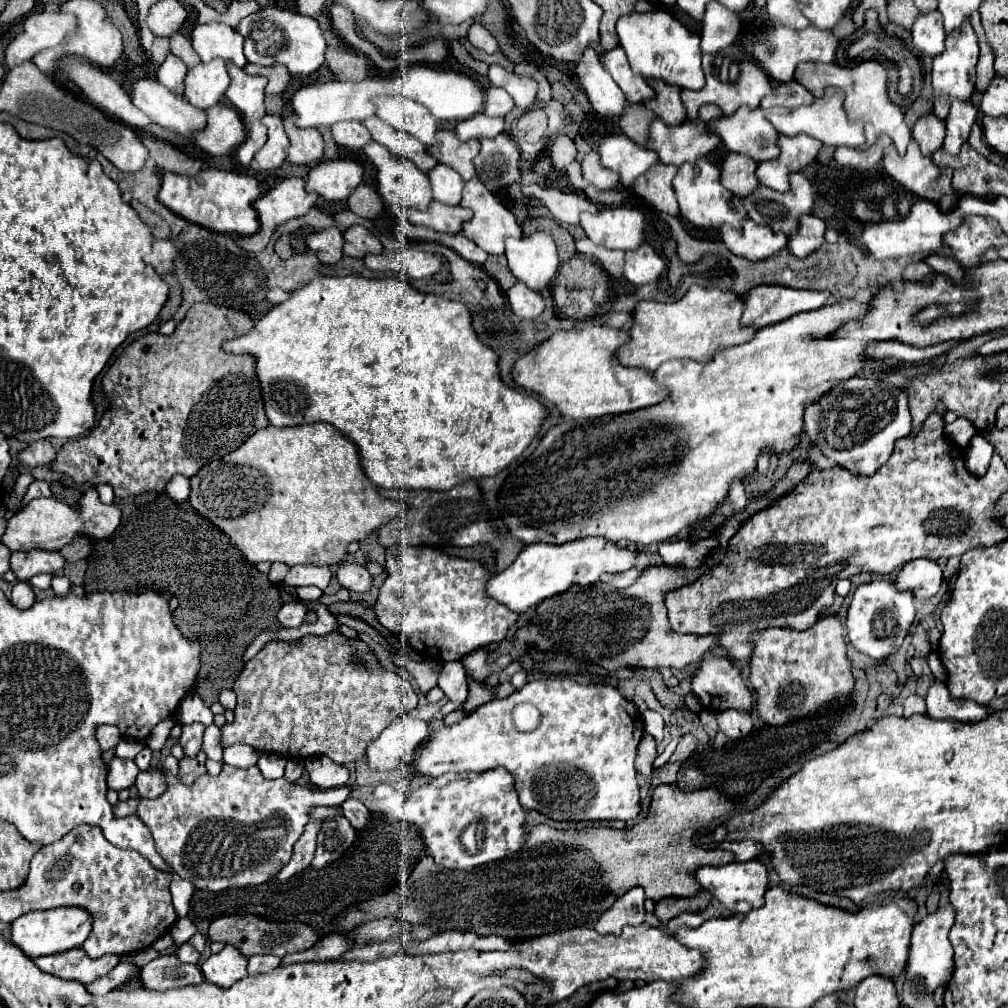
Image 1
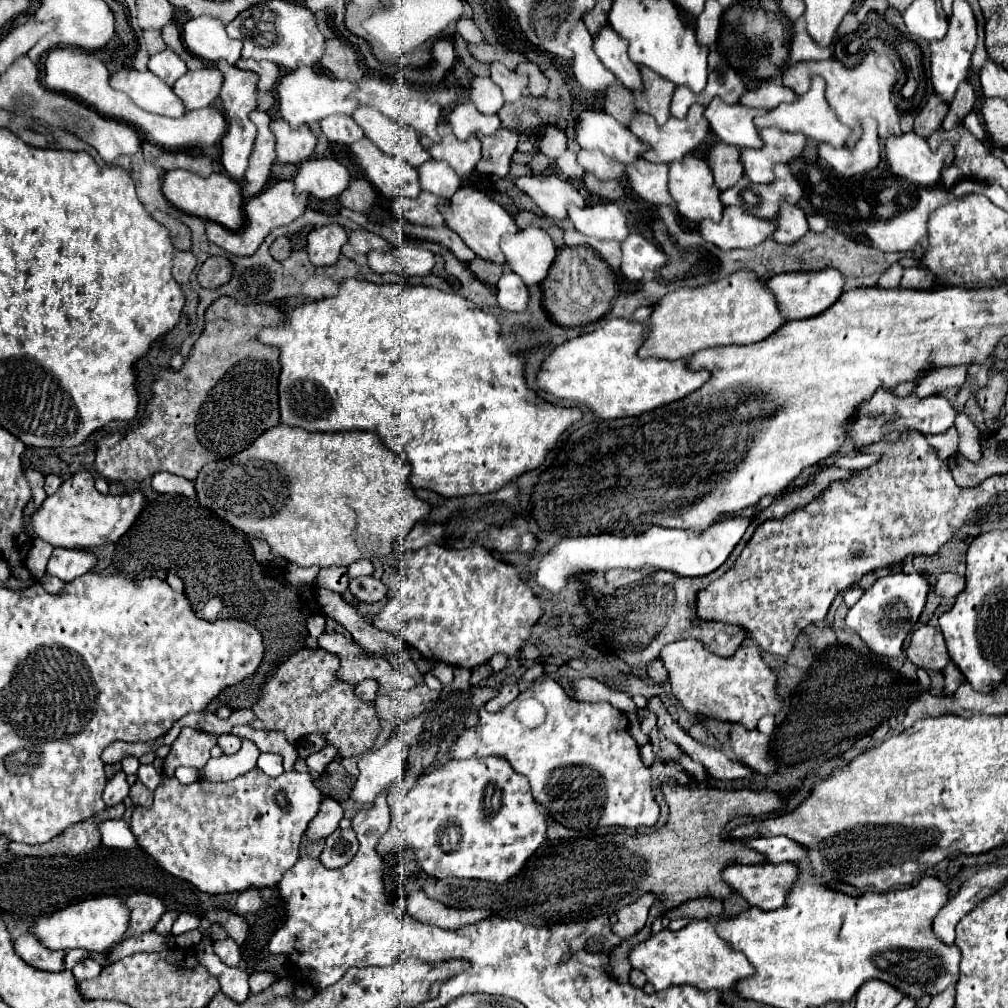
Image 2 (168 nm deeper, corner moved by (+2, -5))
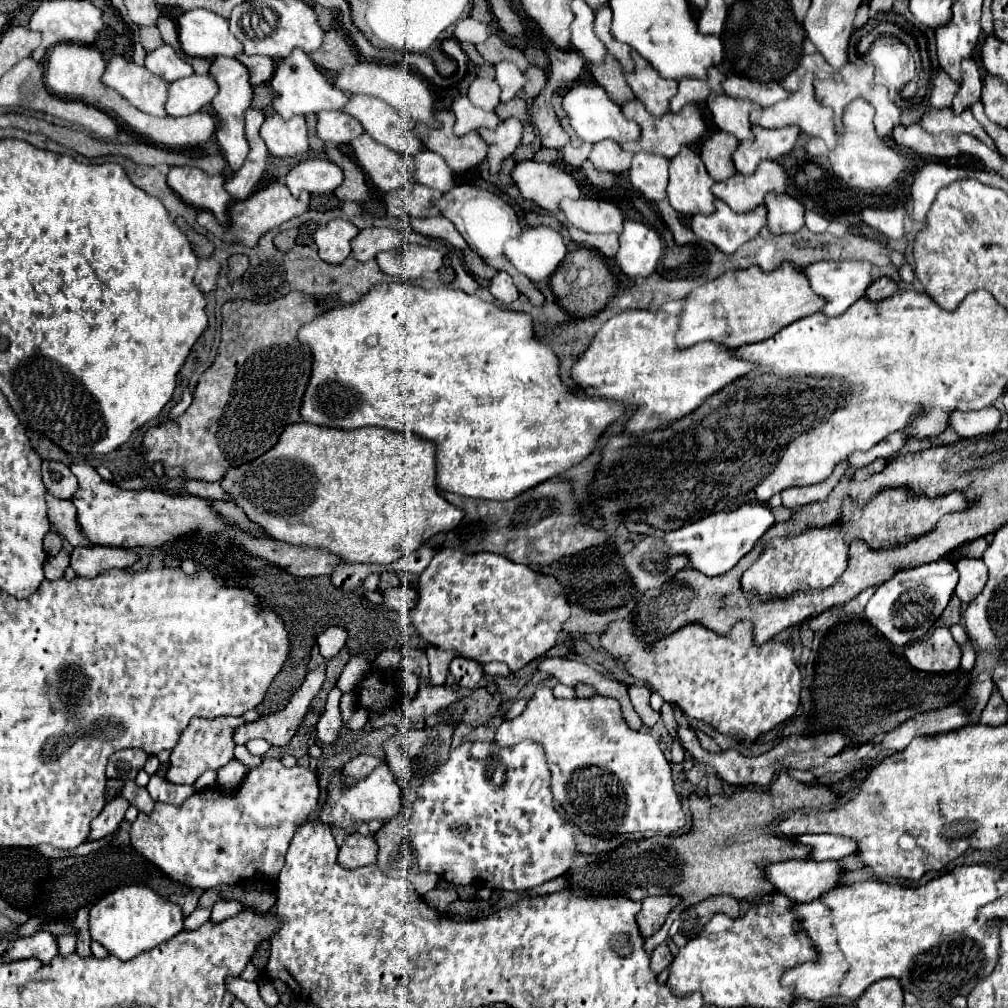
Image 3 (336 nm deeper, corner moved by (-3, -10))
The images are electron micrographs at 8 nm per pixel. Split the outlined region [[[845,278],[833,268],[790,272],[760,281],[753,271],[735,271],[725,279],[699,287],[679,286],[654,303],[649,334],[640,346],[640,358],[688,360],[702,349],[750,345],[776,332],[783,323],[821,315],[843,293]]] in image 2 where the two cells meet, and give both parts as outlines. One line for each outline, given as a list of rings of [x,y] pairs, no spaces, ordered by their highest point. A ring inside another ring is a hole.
[[[827,268],[816,272],[790,272],[776,275],[765,281],[765,285],[775,297],[780,314],[787,322],[821,315],[843,293],[844,281],[845,278],[838,270]]]
[[[747,269],[699,287],[679,286],[652,306],[649,334],[638,351],[640,358],[688,360],[702,349],[762,341],[785,323],[765,282]]]

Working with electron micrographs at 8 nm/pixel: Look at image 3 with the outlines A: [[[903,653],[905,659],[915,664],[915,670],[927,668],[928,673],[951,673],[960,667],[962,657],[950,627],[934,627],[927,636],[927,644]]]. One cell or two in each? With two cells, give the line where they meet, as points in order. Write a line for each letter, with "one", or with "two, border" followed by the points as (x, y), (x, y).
A: one

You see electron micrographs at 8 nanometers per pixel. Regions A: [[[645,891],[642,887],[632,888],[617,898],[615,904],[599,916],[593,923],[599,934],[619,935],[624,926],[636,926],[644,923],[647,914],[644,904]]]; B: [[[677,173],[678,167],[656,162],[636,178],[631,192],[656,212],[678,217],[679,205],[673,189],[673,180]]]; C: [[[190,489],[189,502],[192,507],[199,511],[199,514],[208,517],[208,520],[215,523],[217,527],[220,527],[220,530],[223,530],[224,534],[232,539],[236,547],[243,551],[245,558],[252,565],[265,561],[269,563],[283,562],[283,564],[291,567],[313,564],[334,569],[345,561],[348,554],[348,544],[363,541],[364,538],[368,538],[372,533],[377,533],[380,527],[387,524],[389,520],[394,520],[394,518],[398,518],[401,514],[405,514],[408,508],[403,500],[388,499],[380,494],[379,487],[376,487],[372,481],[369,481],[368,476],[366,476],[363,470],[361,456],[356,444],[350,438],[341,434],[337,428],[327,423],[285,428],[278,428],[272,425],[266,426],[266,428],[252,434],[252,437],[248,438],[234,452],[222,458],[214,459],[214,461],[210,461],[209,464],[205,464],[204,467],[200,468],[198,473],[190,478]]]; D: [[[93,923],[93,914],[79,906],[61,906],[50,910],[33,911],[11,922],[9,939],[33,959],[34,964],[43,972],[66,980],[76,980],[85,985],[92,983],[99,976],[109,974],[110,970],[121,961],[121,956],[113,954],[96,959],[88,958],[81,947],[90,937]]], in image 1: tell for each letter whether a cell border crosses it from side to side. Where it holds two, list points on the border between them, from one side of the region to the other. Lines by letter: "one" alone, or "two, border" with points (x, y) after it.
A: one
B: one
C: one
D: two, border (80, 947), (56, 953), (32, 958)

